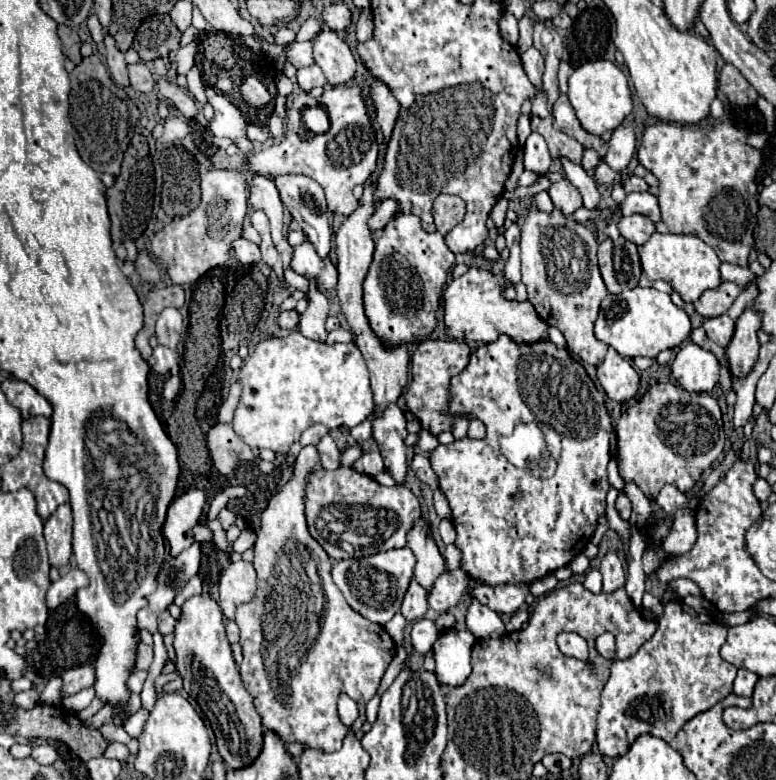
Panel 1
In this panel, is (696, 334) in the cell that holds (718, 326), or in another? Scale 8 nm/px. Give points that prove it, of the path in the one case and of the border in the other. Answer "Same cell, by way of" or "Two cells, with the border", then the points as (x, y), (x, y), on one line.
Two cells, with the border (702, 326), (705, 328), (706, 334), (724, 350)

